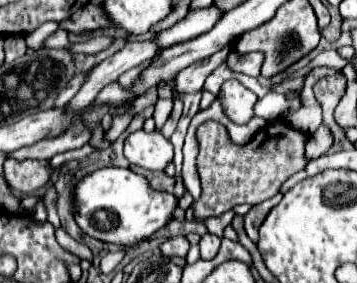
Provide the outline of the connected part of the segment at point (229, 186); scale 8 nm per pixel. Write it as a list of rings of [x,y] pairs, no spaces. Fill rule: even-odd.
[[[215,120],[203,122],[197,132],[199,154],[197,154],[197,170],[201,178],[201,196],[191,204],[193,216],[197,220],[205,220],[209,216],[221,216],[223,212],[235,208],[237,204],[259,204],[267,198],[273,198],[281,184],[303,170],[309,162],[305,158],[305,142],[307,134],[287,126],[285,122],[275,122],[265,126],[255,134],[255,138],[243,146],[231,144],[227,130]]]

